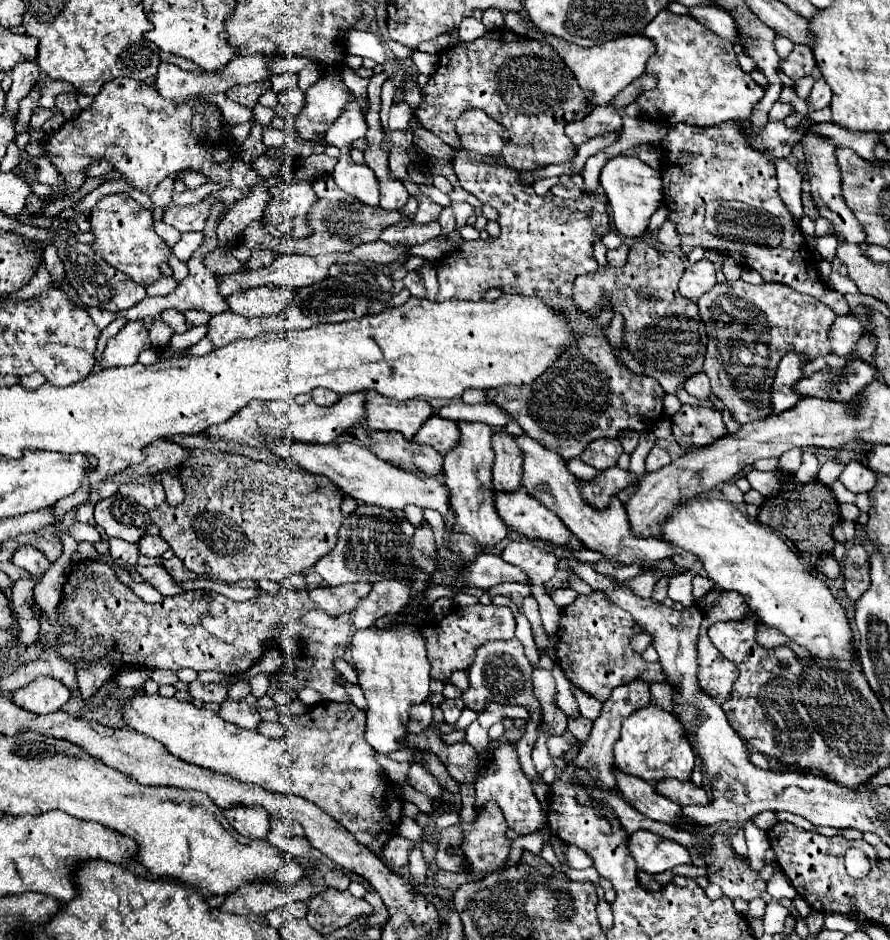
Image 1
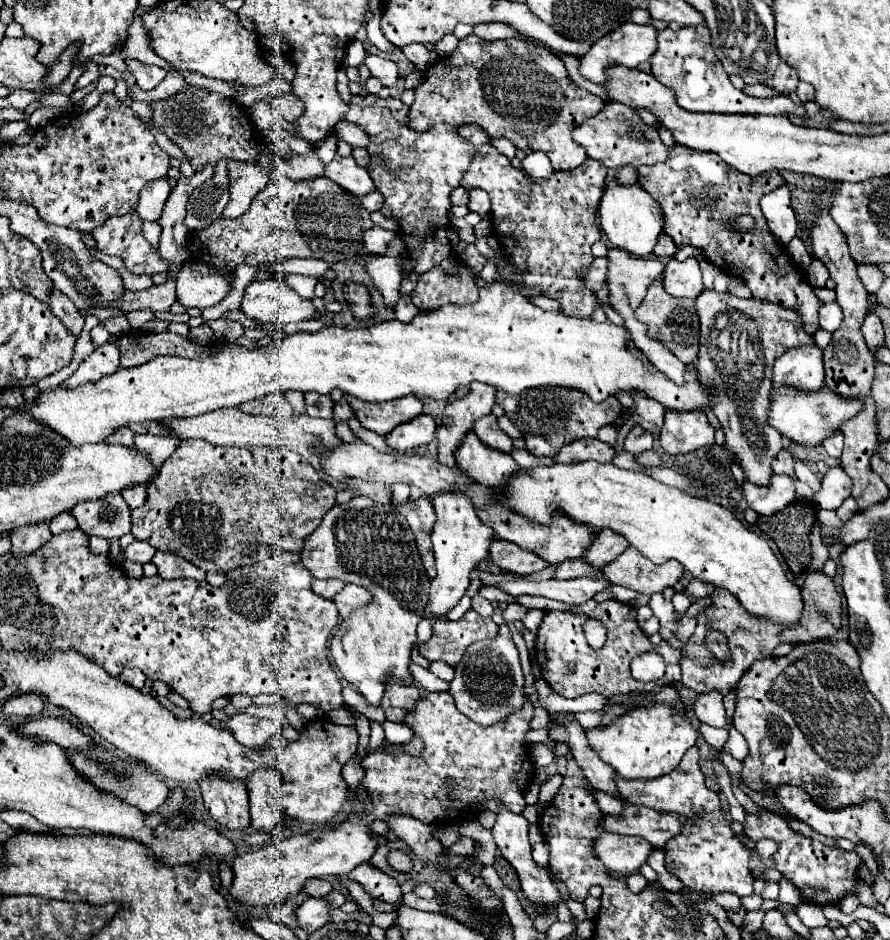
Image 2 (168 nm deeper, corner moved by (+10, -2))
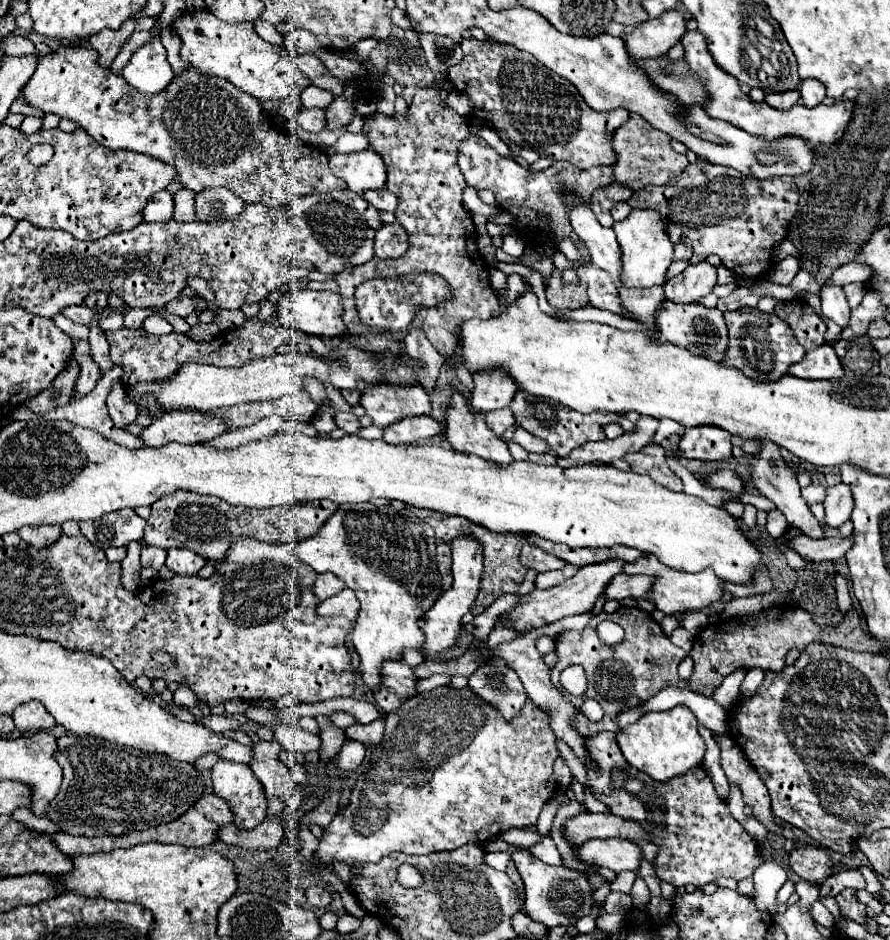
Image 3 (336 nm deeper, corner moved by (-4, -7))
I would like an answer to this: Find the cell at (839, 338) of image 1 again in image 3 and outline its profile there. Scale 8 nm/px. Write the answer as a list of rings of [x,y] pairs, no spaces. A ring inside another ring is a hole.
[[[824,283],[820,287],[820,301],[822,301],[822,313],[832,319],[834,323],[838,323],[840,327],[848,325],[848,315],[850,315],[850,307],[846,301],[846,295],[842,291],[840,285],[832,285],[832,283]]]

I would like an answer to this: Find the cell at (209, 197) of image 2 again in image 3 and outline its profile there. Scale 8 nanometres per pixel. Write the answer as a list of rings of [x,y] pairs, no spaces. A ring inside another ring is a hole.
[[[206,189],[196,195],[196,219],[212,221],[212,219],[232,219],[232,215],[240,215],[244,201],[228,189]]]

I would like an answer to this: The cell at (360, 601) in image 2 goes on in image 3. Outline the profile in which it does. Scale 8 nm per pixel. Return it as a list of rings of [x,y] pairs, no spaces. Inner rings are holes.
[[[344,589],[344,591],[332,595],[330,599],[322,601],[320,607],[318,607],[318,613],[320,613],[320,615],[328,615],[328,617],[344,615],[344,617],[348,617],[350,621],[354,621],[356,615],[358,615],[358,609],[360,609],[360,603],[358,603],[358,599],[356,599],[356,593]]]

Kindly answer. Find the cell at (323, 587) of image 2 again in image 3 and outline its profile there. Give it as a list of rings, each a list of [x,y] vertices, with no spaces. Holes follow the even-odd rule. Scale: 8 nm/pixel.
[[[320,573],[316,577],[316,583],[314,583],[314,595],[318,599],[328,599],[332,595],[336,595],[338,591],[344,589],[344,583],[340,583],[340,579],[336,579],[336,575],[332,573]]]

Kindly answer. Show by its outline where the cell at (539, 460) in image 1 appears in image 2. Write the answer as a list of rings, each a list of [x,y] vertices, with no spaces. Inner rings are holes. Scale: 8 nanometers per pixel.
[[[630,546],[618,556],[618,560],[608,562],[602,572],[612,584],[620,584],[640,594],[652,596],[654,592],[662,592],[666,586],[674,586],[682,578],[684,568],[674,560],[658,566],[642,556],[634,546]]]

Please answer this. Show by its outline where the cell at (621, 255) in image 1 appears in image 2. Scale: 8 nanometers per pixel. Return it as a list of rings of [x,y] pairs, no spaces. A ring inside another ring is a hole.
[[[600,256],[594,258],[592,266],[586,270],[586,284],[590,286],[592,292],[596,292],[600,288],[600,282],[604,282],[608,276],[608,258]]]

